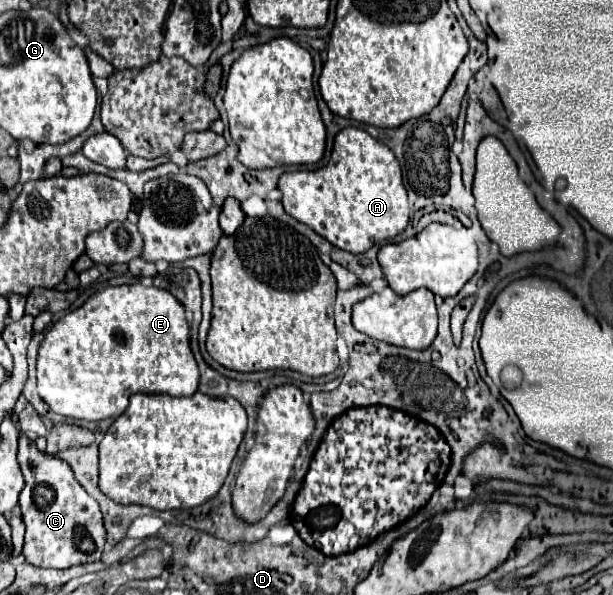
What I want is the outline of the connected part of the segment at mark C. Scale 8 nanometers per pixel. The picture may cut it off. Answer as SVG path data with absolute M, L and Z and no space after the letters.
M19 437L19 467L25 477L25 487L19 497L23 521L27 525L25 533L25 545L23 545L23 557L27 563L35 567L53 567L53 569L67 569L71 565L83 565L83 563L93 563L99 561L103 555L103 545L105 545L105 525L101 519L101 511L97 501L89 497L89 493L81 487L81 483L75 479L71 467L53 455L41 453L37 445L31 445L27 437Z

